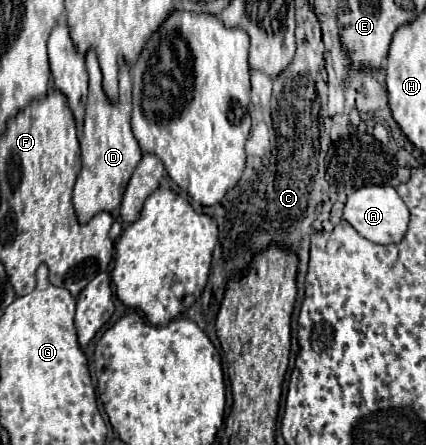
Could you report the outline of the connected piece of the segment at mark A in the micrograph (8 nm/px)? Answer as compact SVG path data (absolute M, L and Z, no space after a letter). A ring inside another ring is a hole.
M363 186L347 198L343 218L363 238L367 238L375 244L391 244L391 242L399 242L405 236L407 224L409 224L409 208L399 198L399 194L393 186Z

